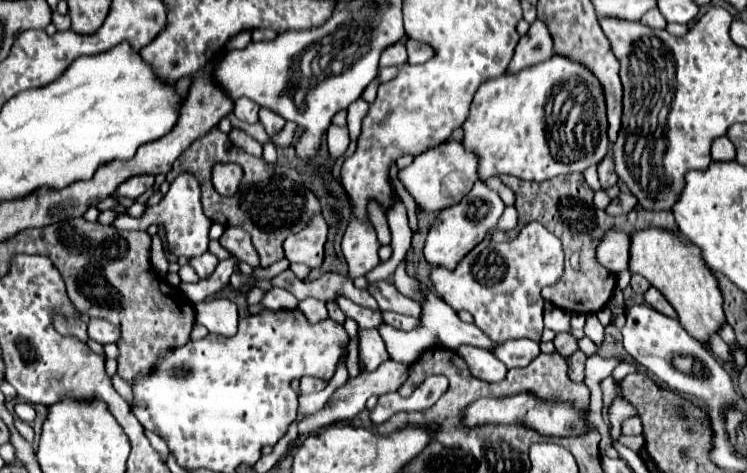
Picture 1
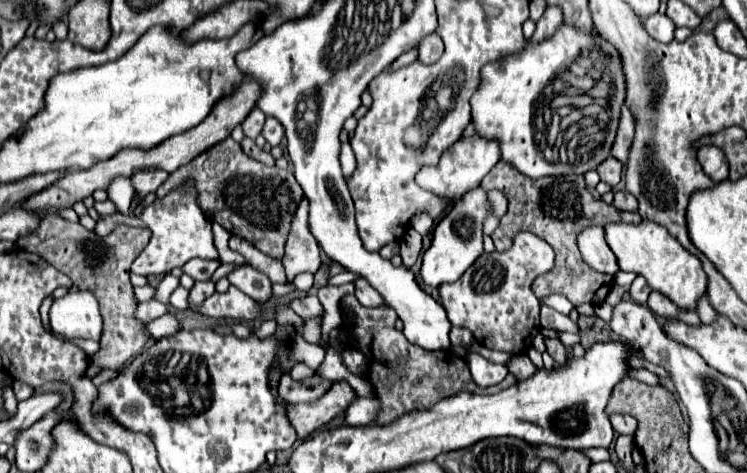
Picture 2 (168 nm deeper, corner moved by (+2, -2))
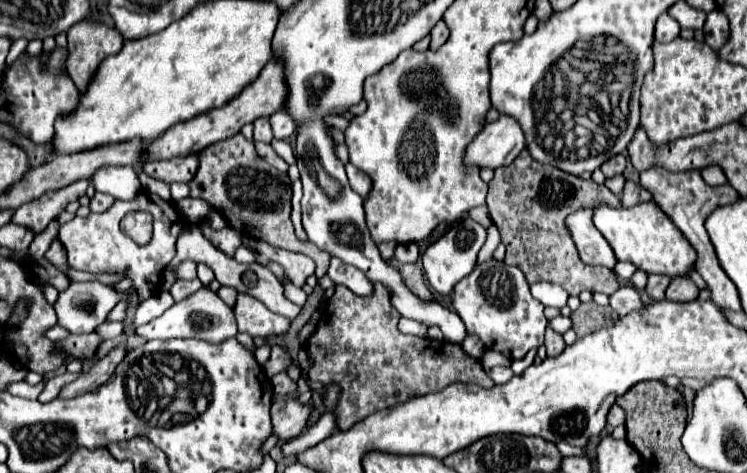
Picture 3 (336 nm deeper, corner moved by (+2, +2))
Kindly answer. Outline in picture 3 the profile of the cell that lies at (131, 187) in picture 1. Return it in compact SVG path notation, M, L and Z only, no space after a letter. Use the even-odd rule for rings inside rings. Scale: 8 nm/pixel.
M190 154L190 156L184 156L184 158L174 158L174 160L152 160L152 162L146 162L142 166L142 170L148 176L162 180L166 184L188 182L190 176L194 176L196 168L198 168L196 154Z

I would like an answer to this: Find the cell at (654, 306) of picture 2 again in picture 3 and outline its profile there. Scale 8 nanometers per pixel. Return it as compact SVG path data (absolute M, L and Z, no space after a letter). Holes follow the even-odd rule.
M672 278L666 288L666 300L670 302L692 302L698 298L698 288L688 278Z

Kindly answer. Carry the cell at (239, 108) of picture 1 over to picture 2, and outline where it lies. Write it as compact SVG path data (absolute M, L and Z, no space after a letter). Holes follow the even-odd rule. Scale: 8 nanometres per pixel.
M254 108L250 114L248 114L248 118L242 122L242 128L244 128L244 134L248 136L248 138L258 138L260 136L260 132L262 132L262 128L264 128L264 120L266 120L266 116L262 114L262 110L260 108Z

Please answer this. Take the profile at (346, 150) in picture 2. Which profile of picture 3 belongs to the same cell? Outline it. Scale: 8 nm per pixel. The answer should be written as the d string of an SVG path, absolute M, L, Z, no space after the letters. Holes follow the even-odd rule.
M346 164L346 174L348 174L348 180L350 180L350 186L354 188L354 192L358 192L360 196L366 198L366 192L370 190L370 178L358 170L354 164Z

